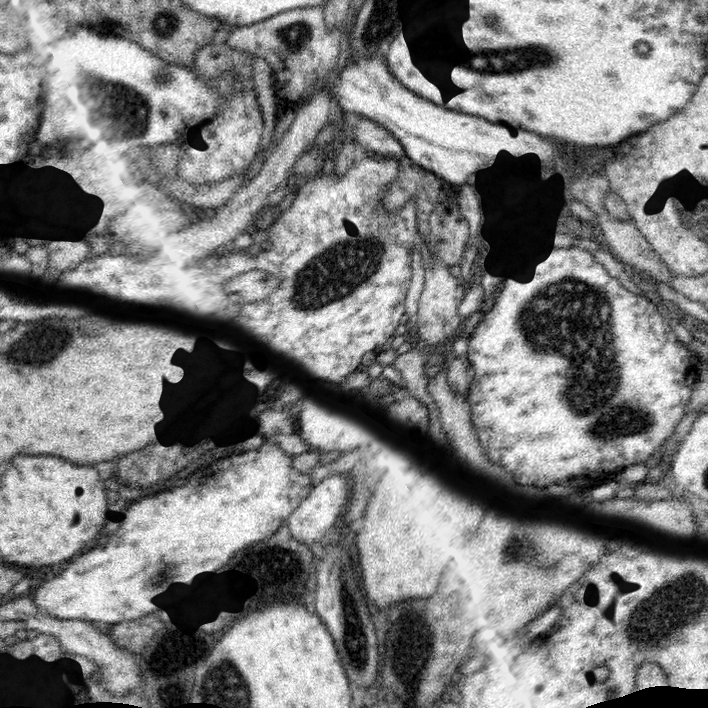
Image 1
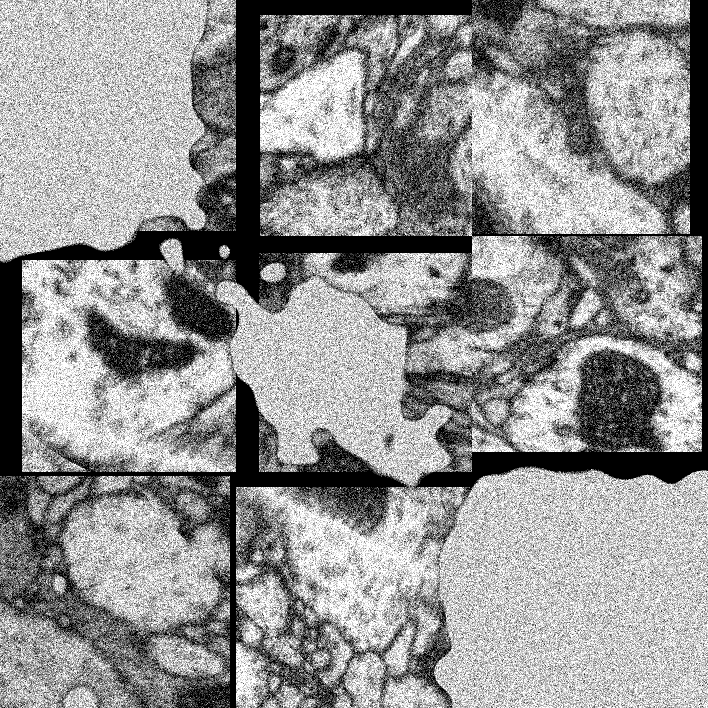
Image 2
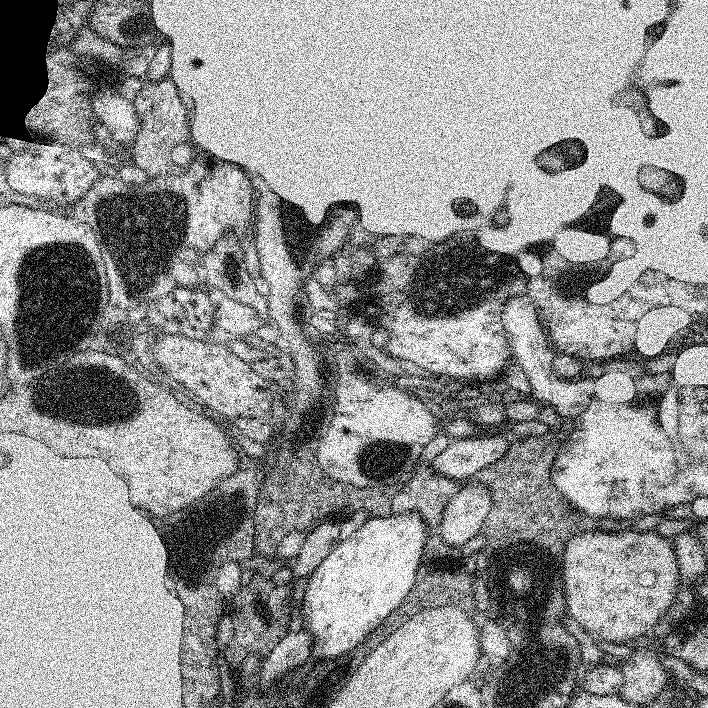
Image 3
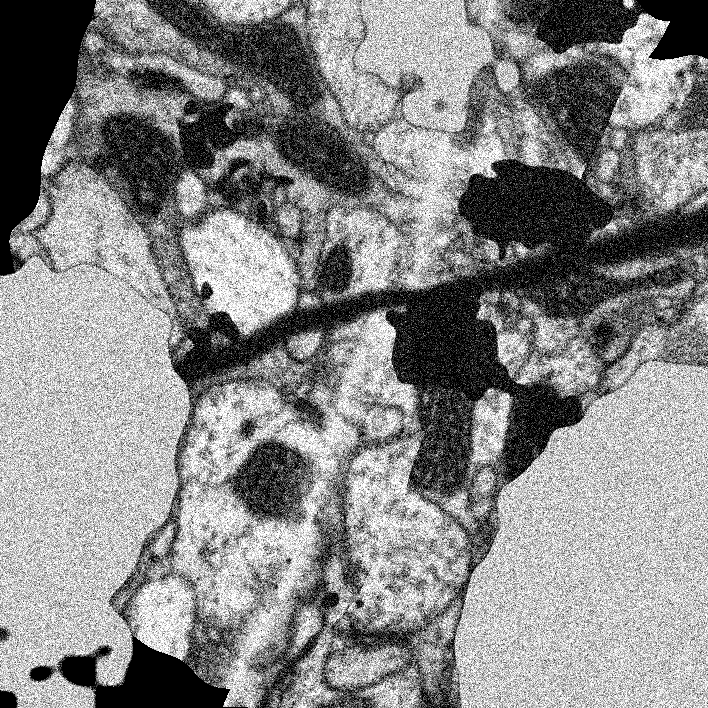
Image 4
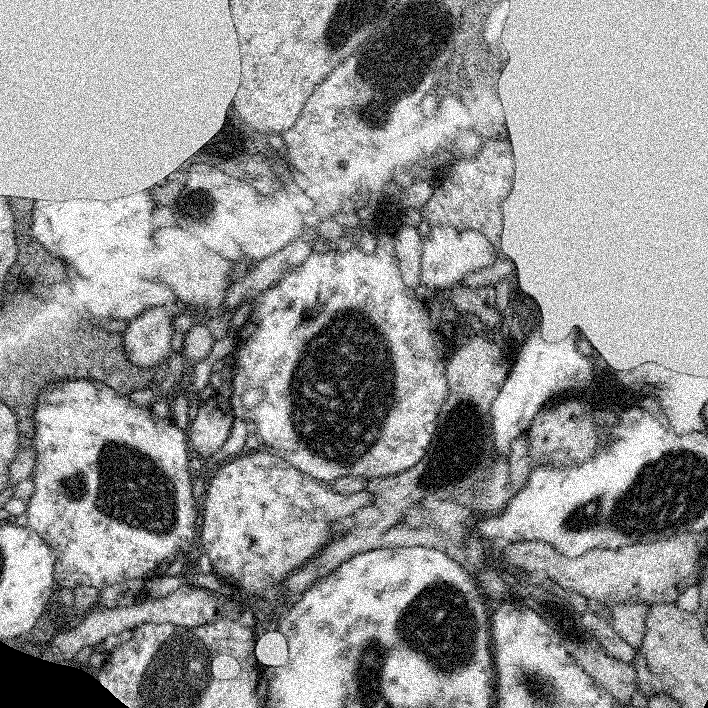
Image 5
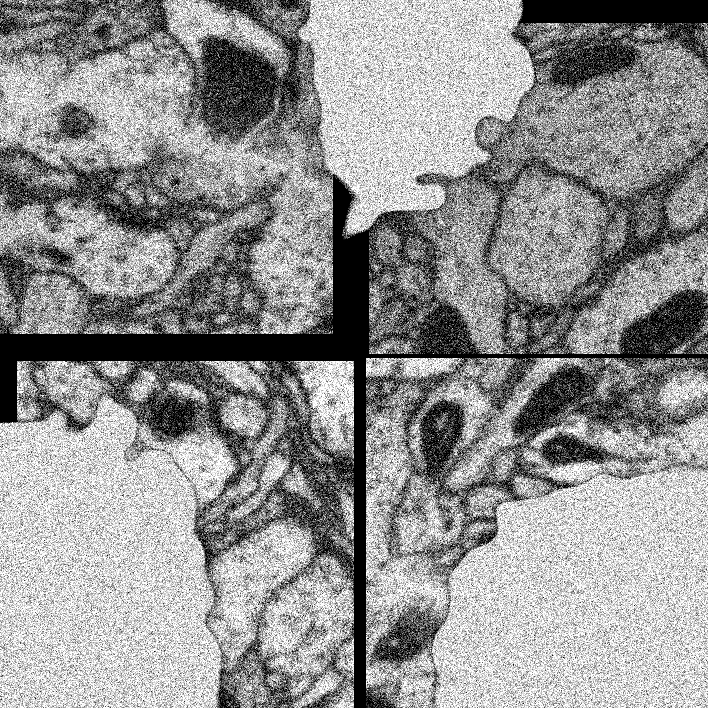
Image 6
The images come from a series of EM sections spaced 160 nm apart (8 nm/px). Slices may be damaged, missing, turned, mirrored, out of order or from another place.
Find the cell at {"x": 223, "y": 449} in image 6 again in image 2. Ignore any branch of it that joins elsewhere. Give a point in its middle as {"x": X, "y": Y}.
{"x": 141, "y": 565}

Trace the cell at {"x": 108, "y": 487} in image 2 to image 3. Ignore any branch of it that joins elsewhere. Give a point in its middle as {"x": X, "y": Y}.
{"x": 463, "y": 514}

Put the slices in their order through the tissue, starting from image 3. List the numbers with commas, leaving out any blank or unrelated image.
3, 4, 5, 2, 1, 6

